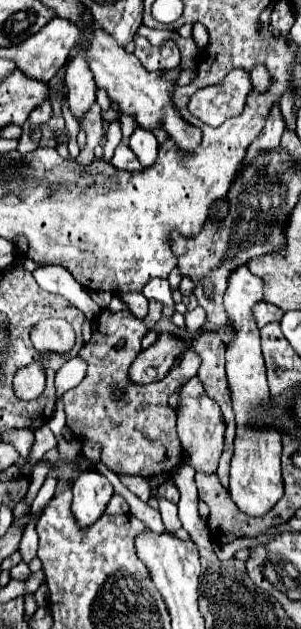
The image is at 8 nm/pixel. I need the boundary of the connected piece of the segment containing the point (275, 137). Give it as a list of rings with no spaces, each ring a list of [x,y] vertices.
[[[276,103],[276,105],[274,105],[274,113],[270,113],[262,135],[248,147],[248,153],[246,153],[244,163],[250,165],[260,151],[268,151],[268,149],[274,149],[276,145],[280,145],[282,133],[284,133],[284,121],[282,121],[282,117],[280,117],[280,109],[278,109],[278,103]]]

